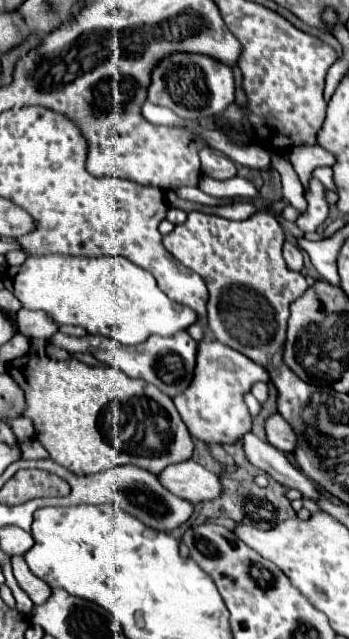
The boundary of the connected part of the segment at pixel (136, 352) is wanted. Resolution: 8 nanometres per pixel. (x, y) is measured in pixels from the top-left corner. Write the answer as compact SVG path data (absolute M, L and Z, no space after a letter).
M180 331L174 337L160 337L160 335L152 335L146 343L140 343L138 347L126 347L122 343L118 343L116 339L106 339L102 335L86 335L86 337L70 337L64 333L54 333L50 337L52 345L58 345L70 353L92 353L98 361L108 363L110 367L116 367L120 371L124 371L128 377L138 377L144 379L148 383L152 383L154 387L158 387L162 393L166 393L168 397L176 397L182 391L188 389L188 385L192 383L194 377L194 367L196 367L196 341L186 333Z

